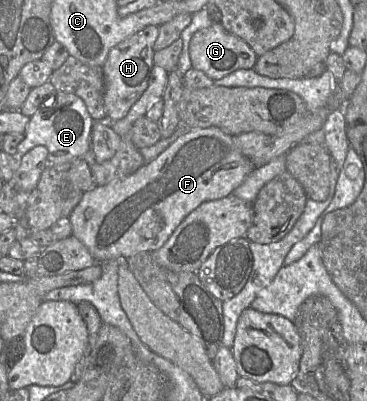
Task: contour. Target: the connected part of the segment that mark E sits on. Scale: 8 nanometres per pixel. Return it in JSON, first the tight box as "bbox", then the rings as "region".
{"bbox":[17,91,95,164],"region":[[[57,91],[54,103],[51,104],[52,99],[45,100],[30,117],[24,139],[17,147],[17,154],[23,155],[35,146],[45,146],[48,150],[48,164],[85,158],[91,149],[91,132],[95,120],[90,116],[84,101],[73,93]]]}

